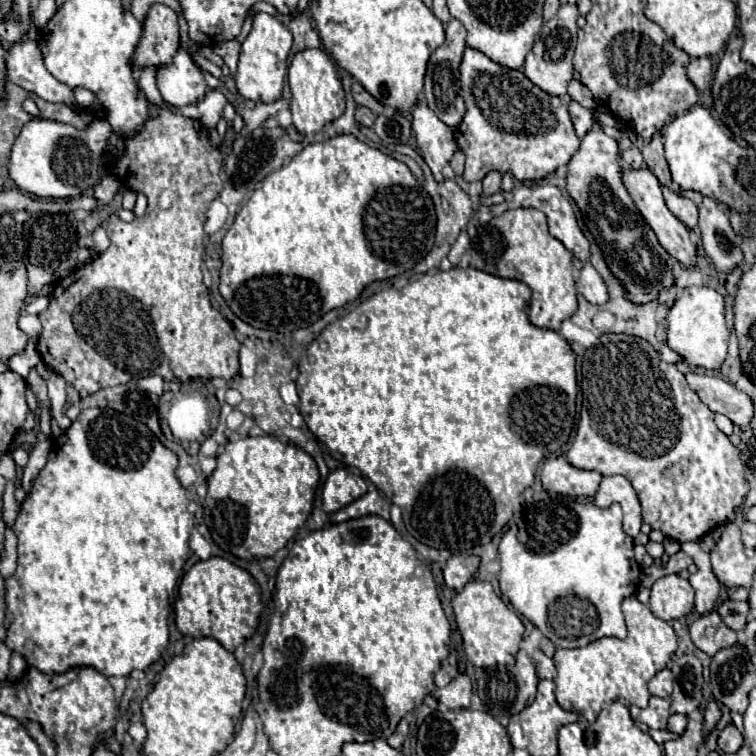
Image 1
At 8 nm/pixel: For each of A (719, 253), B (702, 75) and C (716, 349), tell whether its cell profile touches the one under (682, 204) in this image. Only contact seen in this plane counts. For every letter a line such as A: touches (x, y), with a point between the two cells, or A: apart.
A: touches (698, 215)
B: apart
C: apart

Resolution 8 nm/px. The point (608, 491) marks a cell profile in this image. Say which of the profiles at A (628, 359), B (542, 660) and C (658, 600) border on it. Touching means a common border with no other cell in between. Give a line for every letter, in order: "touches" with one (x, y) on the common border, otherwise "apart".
A: touches (633, 489)
B: apart
C: apart

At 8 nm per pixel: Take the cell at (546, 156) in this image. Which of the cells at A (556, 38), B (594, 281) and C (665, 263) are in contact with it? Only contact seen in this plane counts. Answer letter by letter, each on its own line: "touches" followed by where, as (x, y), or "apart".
A: touches (538, 85)
B: apart
C: touches (574, 153)

